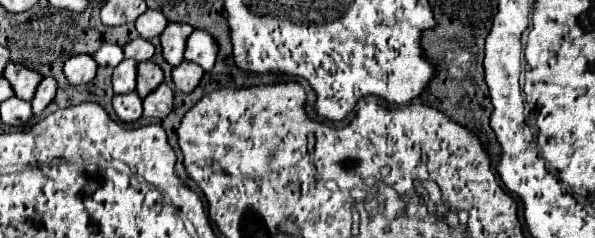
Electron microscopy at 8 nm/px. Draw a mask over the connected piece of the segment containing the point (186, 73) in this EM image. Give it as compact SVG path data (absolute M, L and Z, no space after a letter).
M184 60L180 66L176 66L176 68L172 70L174 84L176 84L182 92L192 92L192 90L198 86L202 74L204 74L204 70L202 70L198 64L192 64L192 62L188 62L188 60Z

